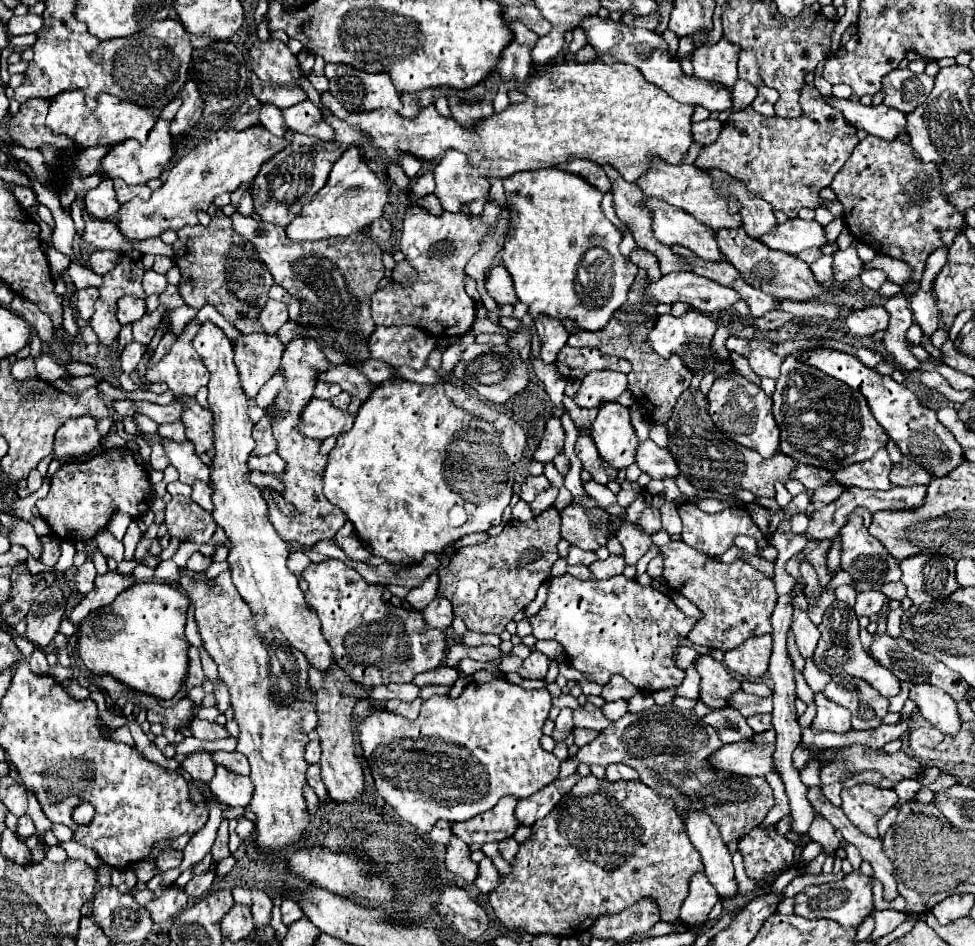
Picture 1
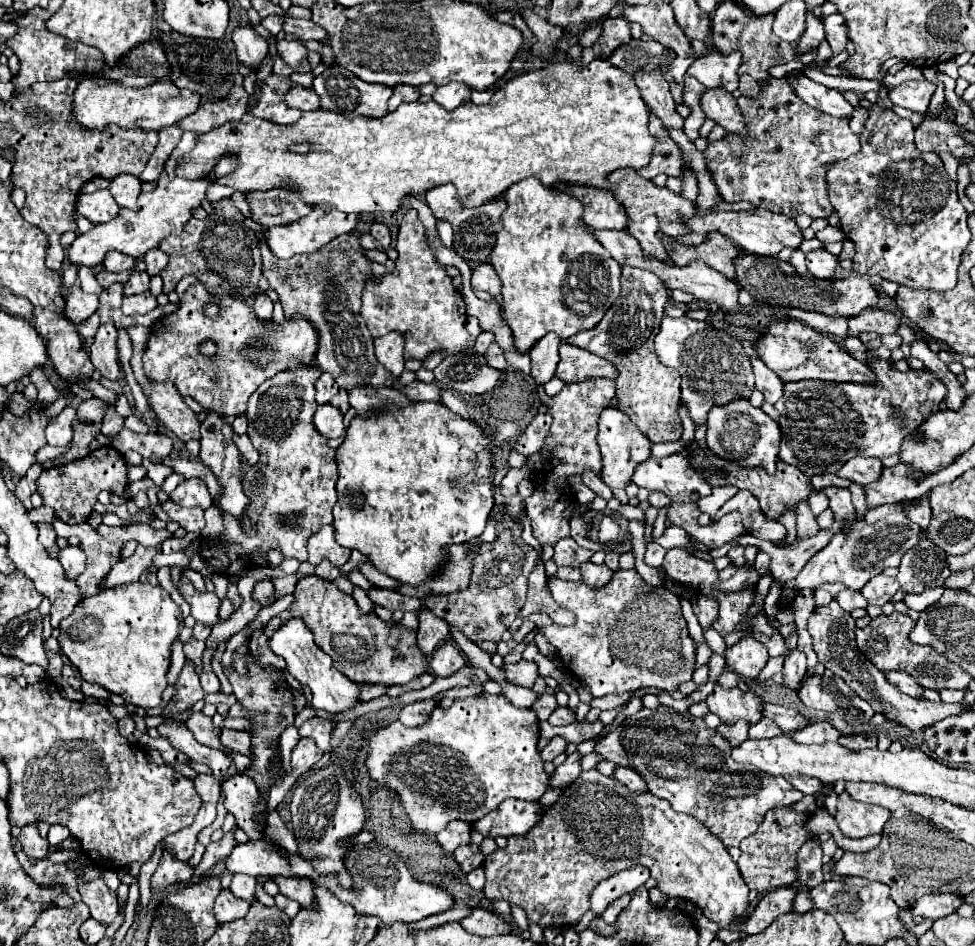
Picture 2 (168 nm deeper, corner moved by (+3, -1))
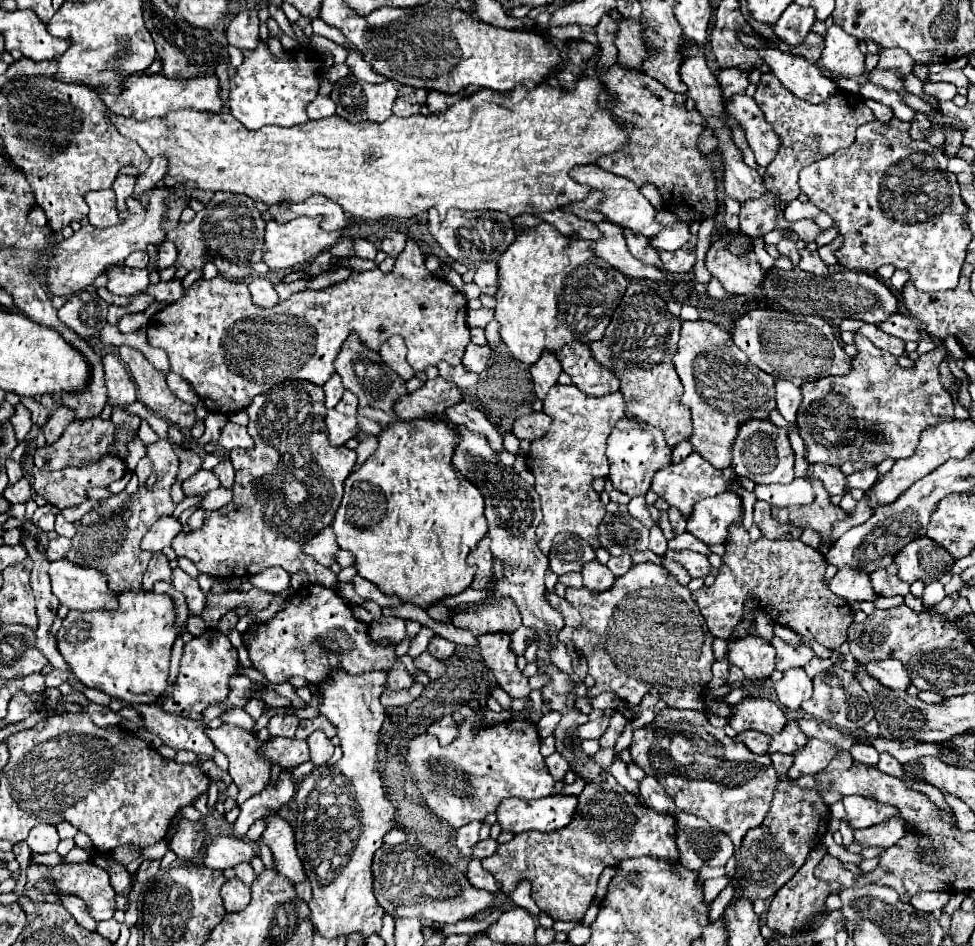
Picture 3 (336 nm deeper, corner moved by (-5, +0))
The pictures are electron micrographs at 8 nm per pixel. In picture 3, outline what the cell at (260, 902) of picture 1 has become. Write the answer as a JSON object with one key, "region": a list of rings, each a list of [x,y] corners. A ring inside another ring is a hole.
{"region":[[[240,863],[236,869],[236,877],[242,881],[242,883],[246,883],[246,885],[252,885],[254,883],[254,871],[252,871],[252,867],[250,867],[250,863]]]}

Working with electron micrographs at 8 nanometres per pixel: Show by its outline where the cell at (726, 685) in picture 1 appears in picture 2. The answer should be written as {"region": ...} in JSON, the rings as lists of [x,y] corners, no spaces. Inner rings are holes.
{"region":[[[716,684],[714,692],[706,698],[710,712],[720,716],[724,724],[734,724],[740,718],[748,724],[756,724],[762,720],[764,702],[754,692],[744,692],[740,688],[726,690]]]}

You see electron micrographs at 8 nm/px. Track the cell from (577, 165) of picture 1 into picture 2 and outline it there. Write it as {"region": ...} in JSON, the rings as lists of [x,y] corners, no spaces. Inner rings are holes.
{"region":[[[558,186],[564,194],[578,198],[584,206],[582,222],[590,228],[606,228],[606,230],[628,230],[628,218],[618,206],[618,200],[604,190],[582,190],[582,186]]]}

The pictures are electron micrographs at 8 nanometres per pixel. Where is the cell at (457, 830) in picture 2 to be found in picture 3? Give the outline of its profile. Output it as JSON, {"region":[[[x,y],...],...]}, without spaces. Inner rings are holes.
{"region":[[[474,821],[474,823],[468,823],[464,825],[462,829],[456,831],[456,847],[460,849],[462,855],[470,857],[472,853],[472,845],[478,841],[478,831],[480,831],[482,823],[480,821]]]}

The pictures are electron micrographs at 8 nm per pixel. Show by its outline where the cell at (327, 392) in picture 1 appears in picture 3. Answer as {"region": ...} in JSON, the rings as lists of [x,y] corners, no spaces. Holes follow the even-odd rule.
{"region":[[[334,373],[334,375],[322,385],[322,389],[324,389],[324,395],[326,395],[324,405],[326,405],[328,409],[330,409],[330,407],[336,407],[336,403],[342,399],[342,393],[344,393],[344,385],[342,385],[340,377]]]}

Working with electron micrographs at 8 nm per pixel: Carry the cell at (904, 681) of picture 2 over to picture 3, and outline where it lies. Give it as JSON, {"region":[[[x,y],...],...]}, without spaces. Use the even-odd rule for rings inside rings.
{"region":[[[894,659],[872,661],[872,663],[866,663],[864,667],[872,677],[876,677],[888,689],[906,691],[910,687],[910,671],[900,661],[894,661]]]}

